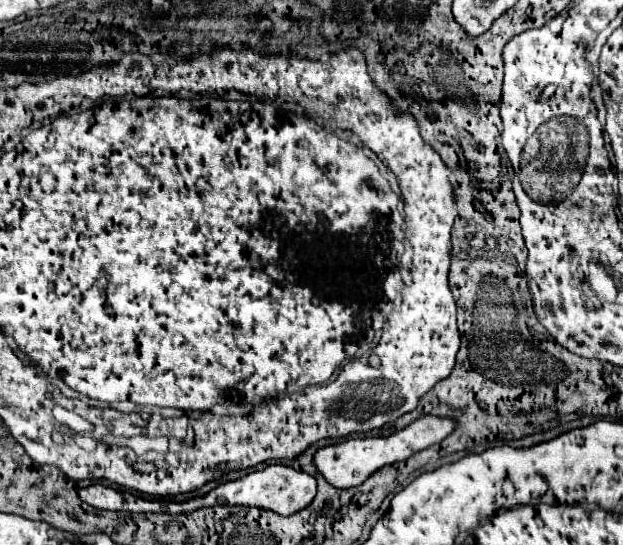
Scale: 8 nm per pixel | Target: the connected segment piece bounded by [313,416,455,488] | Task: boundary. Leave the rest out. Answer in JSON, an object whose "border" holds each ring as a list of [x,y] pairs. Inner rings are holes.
{"border":[[[421,416],[417,422],[413,422],[411,426],[393,432],[391,436],[385,438],[349,438],[345,442],[339,442],[335,446],[325,446],[319,448],[313,456],[313,464],[319,470],[319,474],[335,488],[351,488],[351,486],[359,486],[363,484],[373,472],[377,472],[379,468],[393,464],[393,462],[401,462],[407,460],[409,456],[413,456],[415,452],[441,442],[445,436],[451,434],[451,430],[455,428],[455,422],[449,418],[435,418],[435,416]]]}

